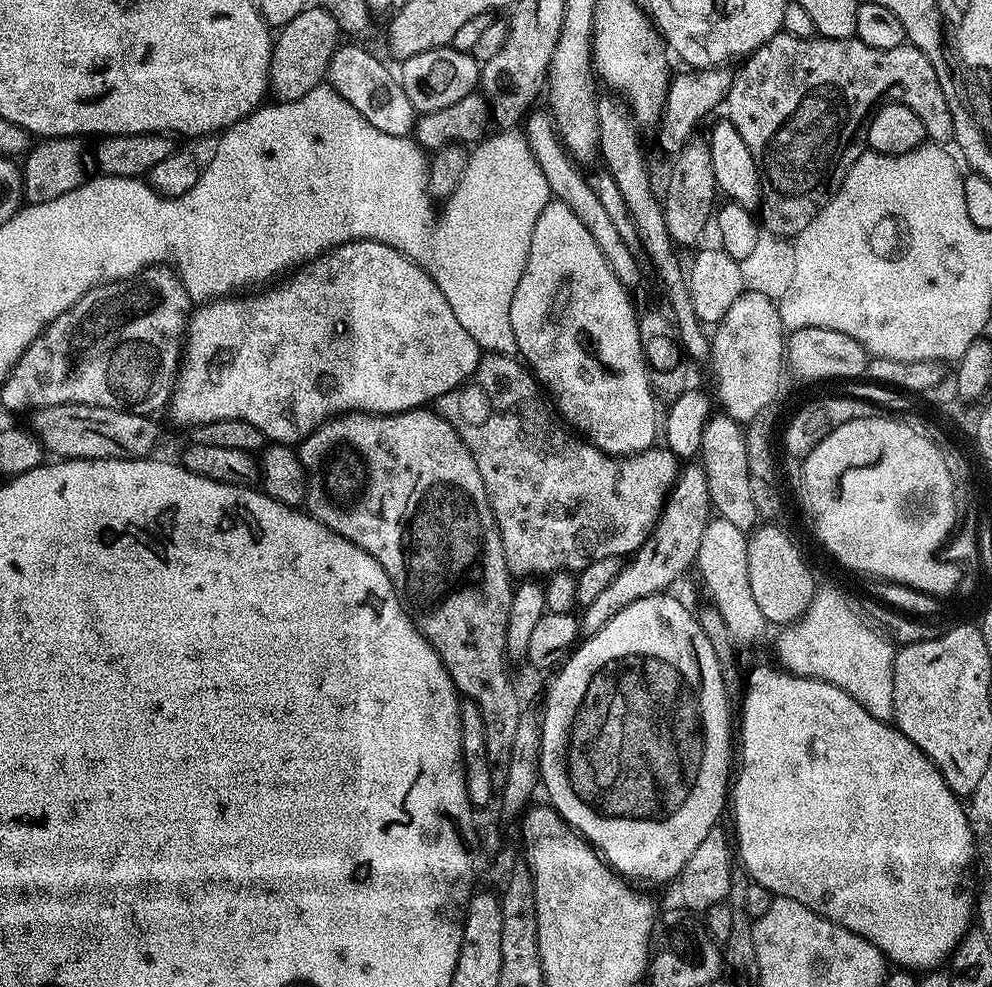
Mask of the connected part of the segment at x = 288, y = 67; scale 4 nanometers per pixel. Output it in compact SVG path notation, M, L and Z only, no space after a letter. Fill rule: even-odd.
M309 6L304 8L299 14L297 14L293 20L289 24L285 24L283 28L279 29L278 35L275 37L274 45L272 47L272 66L269 72L270 75L270 88L274 93L277 92L277 97L280 100L293 100L294 98L302 98L302 94L310 94L310 90L314 90L314 86L318 86L319 84L325 83L327 74L328 74L328 63L330 62L330 58L336 52L338 45L341 43L342 33L340 27L338 26L338 22L330 11L325 8L319 6Z

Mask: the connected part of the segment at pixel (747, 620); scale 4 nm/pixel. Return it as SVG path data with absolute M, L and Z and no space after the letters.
M712 518L702 534L694 565L695 571L700 571L700 576L708 587L708 596L712 599L711 607L722 616L732 637L740 642L754 639L766 628L764 615L762 610L758 610L758 602L754 602L754 593L751 590L748 541L749 537L742 530L738 530L738 526Z

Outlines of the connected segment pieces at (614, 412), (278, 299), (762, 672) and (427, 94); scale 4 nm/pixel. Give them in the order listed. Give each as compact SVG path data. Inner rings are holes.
M555 198L549 200L547 206L542 210L542 214L538 214L538 222L534 222L534 234L530 234L530 254L526 258L526 270L522 270L518 290L514 290L514 299L510 301L510 327L514 330L514 342L519 359L527 365L532 375L542 385L543 391L550 397L551 403L554 405L555 411L562 417L563 423L575 429L595 448L601 448L603 452L607 452L609 456L615 458L631 458L647 453L651 449L648 447L655 442L656 436L658 440L656 400L652 397L652 384L648 381L650 368L645 363L643 344L639 340L638 309L636 310L632 305L628 292L629 289L608 265L608 259L598 246L598 242L592 237L592 231L582 222L582 218L578 218L578 214L574 214L574 210L570 210L570 206L566 206L560 200Z
M351 240L342 246L331 248L330 251L324 253L317 260L308 261L307 264L303 265L298 271L295 271L288 279L290 279L288 284L282 288L274 289L273 292L266 293L265 296L250 296L246 300L240 300L244 298L221 298L217 301L205 303L191 313L186 333L186 351L182 356L182 369L178 374L176 390L173 392L170 401L170 409L172 408L174 419L181 420L182 423L188 424L187 426L195 426L214 420L238 418L242 422L250 422L250 426L258 426L258 430L262 430L262 434L269 441L296 446L299 445L300 441L305 440L319 424L323 424L324 421L331 419L341 412L378 412L385 416L390 412L408 412L411 408L423 408L431 405L442 394L454 390L459 384L463 384L464 381L469 380L476 373L476 368L482 359L482 350L478 346L478 342L474 342L474 338L470 338L470 334L466 334L466 329L462 327L462 322L458 322L458 318L454 318L454 310L450 310L450 302L446 302L442 290L438 290L434 278L430 278L428 271L417 266L410 257L403 256L398 250L394 250L382 242L374 242L373 240Z
M764 664L747 673L743 704L738 709L738 767L730 788L730 816L732 812L736 819L734 848L749 881L770 890L773 897L802 902L802 906L814 910L825 920L834 920L846 930L869 940L885 958L891 963L893 960L896 963L893 965L901 969L926 970L935 967L936 962L947 961L974 920L974 900L964 889L964 875L974 864L974 841L961 797L952 793L931 758L914 746L910 738L903 736L899 728L874 718L874 714L854 702L850 694L830 682L816 680L813 676L796 676L783 667L775 667Z
M451 46L414 54L401 64L404 65L398 68L400 85L402 90L406 90L406 98L410 98L410 102L420 114L454 106L454 102L473 95L480 83L481 61L477 60L472 52L459 52Z

